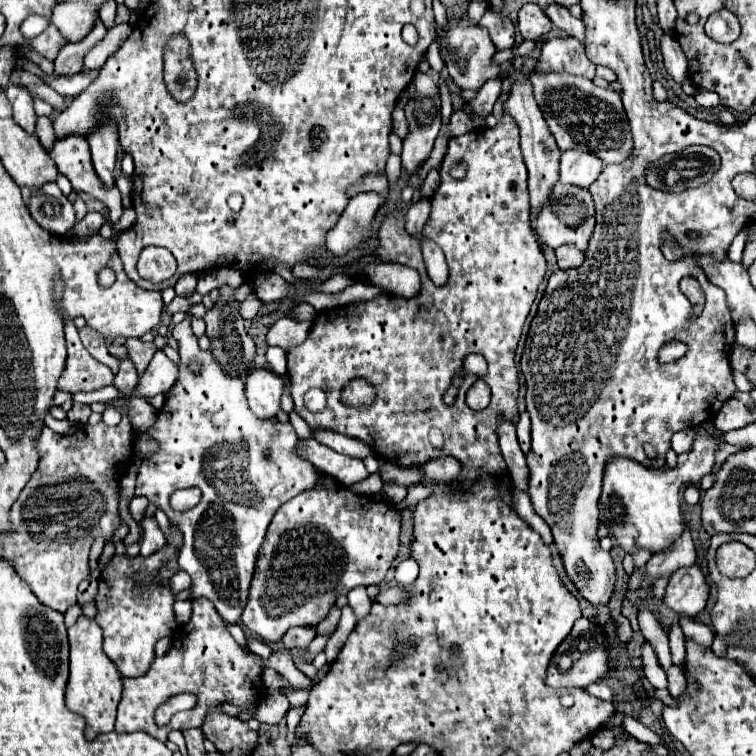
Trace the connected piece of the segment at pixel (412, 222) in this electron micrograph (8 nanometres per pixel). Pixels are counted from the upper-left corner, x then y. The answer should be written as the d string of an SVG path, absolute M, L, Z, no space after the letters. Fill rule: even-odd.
M420 198L406 212L406 232L410 236L414 236L414 238L420 238L420 232L422 232L426 220L428 220L428 214L430 214L430 200L428 198Z

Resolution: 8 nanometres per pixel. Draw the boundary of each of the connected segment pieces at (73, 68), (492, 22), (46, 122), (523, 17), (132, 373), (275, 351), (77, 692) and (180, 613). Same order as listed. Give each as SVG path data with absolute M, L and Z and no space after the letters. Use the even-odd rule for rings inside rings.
M99 18L96 22L96 28L84 40L80 40L76 44L66 44L60 50L58 58L54 60L54 66L60 68L60 74L62 76L74 76L74 74L78 74L82 70L84 56L104 38L104 34L106 34L106 26L102 24Z
M486 10L478 26L484 26L488 30L496 50L514 48L514 24L504 14L492 14L490 10Z
M38 116L36 120L36 136L40 138L42 146L48 150L56 142L56 136L52 136L52 120L46 116Z
M524 4L518 12L518 28L524 36L524 40L538 40L546 36L552 28L550 18L544 14L544 10L538 4Z
M118 358L120 362L120 370L114 378L114 386L122 392L122 394L130 394L132 386L136 386L138 380L138 372L134 368L134 362L130 358Z
M269 346L266 351L266 359L271 370L278 375L284 375L287 372L286 352L277 346Z
M80 616L74 626L68 628L69 678L66 688L66 706L86 718L86 738L92 740L102 732L114 730L116 708L122 698L122 674L116 664L102 650L102 630L94 618Z
M184 600L184 602L176 602L174 604L174 614L176 614L176 622L178 624L186 624L190 620L190 612L192 612L192 602Z

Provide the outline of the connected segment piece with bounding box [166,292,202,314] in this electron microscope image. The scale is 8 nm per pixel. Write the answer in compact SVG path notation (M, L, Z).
M194 292L194 294L188 296L188 298L184 298L184 296L176 296L176 298L166 306L166 312L168 312L168 314L174 314L174 312L188 312L190 306L200 304L200 302L202 302L202 296L200 296L198 292Z

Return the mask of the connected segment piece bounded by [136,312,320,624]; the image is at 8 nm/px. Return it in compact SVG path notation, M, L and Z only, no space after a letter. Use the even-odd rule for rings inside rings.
M188 312L186 318L172 328L172 336L180 346L180 376L170 390L166 404L158 412L156 424L148 430L148 434L160 442L160 450L154 456L142 460L142 466L138 470L136 494L146 496L152 504L156 504L156 508L164 510L170 522L176 524L184 534L184 544L178 554L178 566L192 578L192 598L204 596L212 600L212 604L228 624L238 624L248 600L248 588L254 576L258 550L264 542L274 512L286 500L314 488L320 478L320 470L298 454L300 438L296 436L290 422L282 424L280 420L256 420L256 416L252 416L244 394L244 382L224 376L214 356L198 348L198 340L192 334L190 320L192 316ZM192 362L200 362L202 370L192 372ZM192 486L202 490L200 504L186 512L174 512L168 504L170 494L178 488Z

